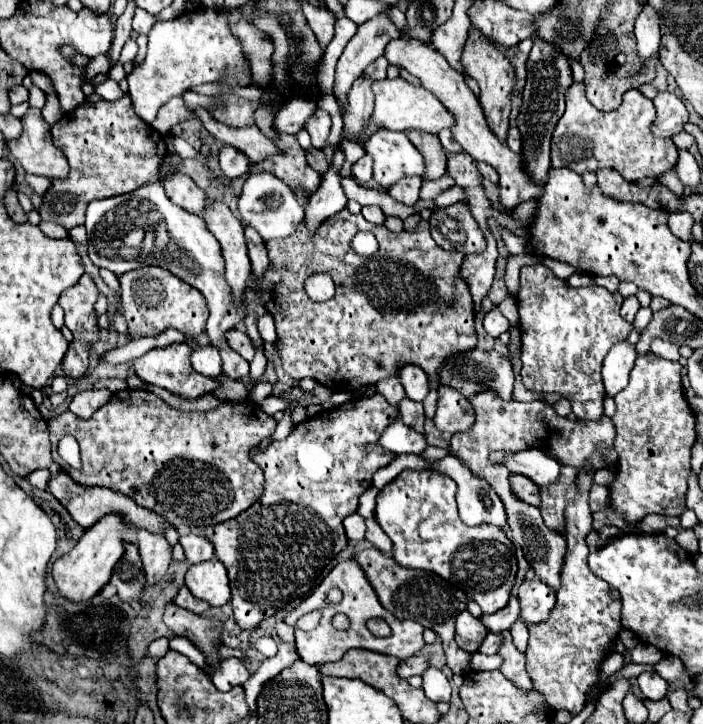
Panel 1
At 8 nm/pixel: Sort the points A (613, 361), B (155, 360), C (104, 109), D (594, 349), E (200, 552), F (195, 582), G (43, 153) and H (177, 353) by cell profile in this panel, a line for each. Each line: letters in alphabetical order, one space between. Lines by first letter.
A
B H
C
D
E
F
G

